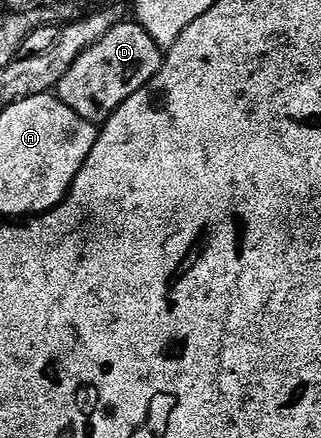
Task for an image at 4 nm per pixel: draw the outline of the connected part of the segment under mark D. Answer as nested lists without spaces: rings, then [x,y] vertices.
[[[120,22],[101,38],[73,66],[69,66],[65,78],[61,78],[57,95],[81,118],[91,124],[102,125],[114,114],[123,103],[137,90],[141,90],[161,70],[164,49],[157,46],[157,42],[143,29],[138,22]]]

